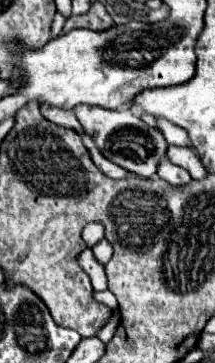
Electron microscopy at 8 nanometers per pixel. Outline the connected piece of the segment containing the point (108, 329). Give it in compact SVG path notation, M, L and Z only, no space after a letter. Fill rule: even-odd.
M112 312L112 314L110 314L110 318L108 318L108 322L98 330L98 334L96 334L96 336L98 336L102 342L108 342L108 340L114 336L114 330L116 330L118 322L120 322L120 318L116 318L116 314Z

